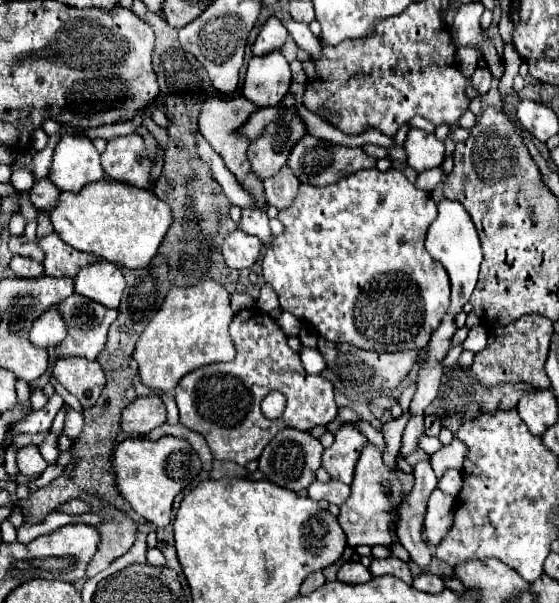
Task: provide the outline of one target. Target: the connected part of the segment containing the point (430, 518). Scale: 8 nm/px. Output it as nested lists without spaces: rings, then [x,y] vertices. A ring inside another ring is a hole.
[[[436,488],[428,498],[428,512],[424,522],[424,536],[430,546],[438,546],[444,536],[450,532],[450,526],[454,522],[454,510],[456,498],[444,494],[440,488]]]

